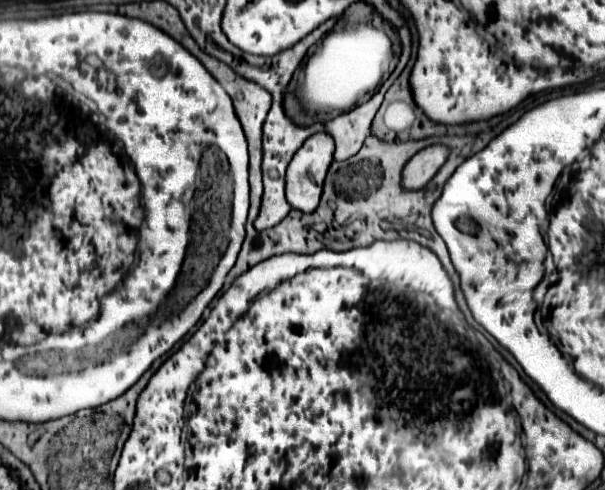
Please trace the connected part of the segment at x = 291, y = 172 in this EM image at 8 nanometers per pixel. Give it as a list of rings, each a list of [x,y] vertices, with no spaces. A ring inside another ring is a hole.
[[[316,133],[308,137],[302,143],[302,147],[296,151],[296,155],[292,157],[286,169],[286,201],[292,205],[292,209],[298,209],[302,213],[312,213],[318,207],[324,175],[332,163],[332,151],[334,151],[334,143],[328,133]]]

